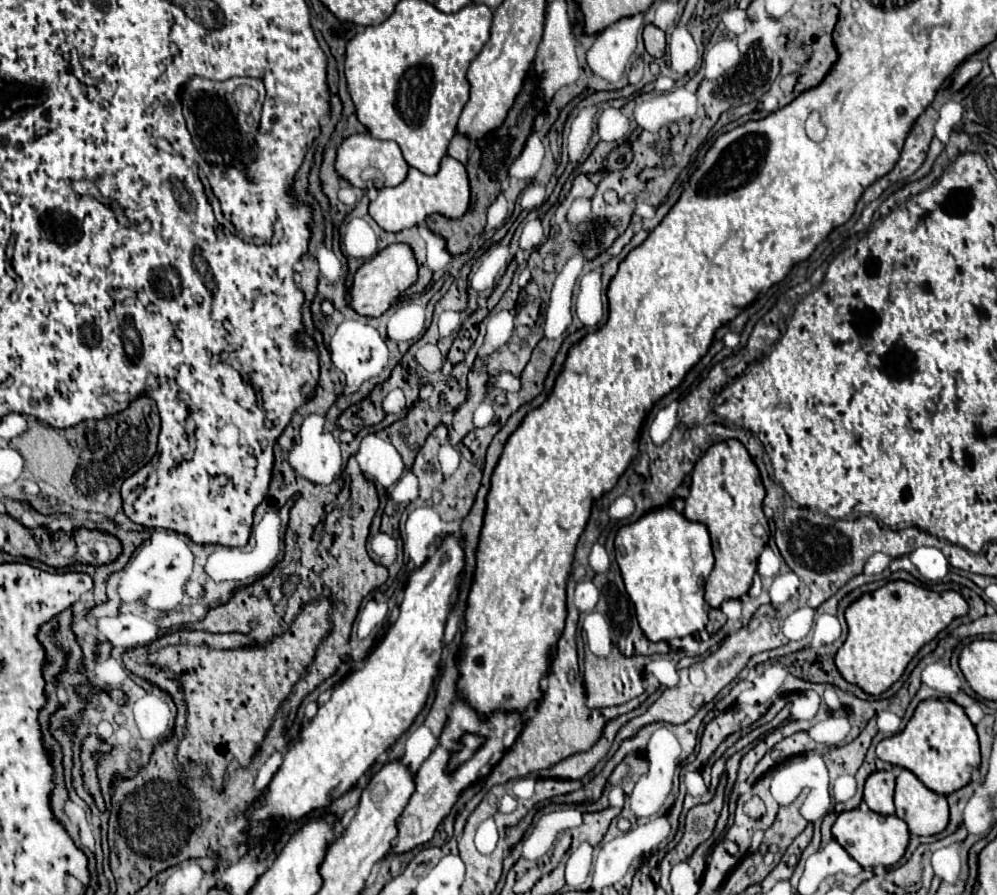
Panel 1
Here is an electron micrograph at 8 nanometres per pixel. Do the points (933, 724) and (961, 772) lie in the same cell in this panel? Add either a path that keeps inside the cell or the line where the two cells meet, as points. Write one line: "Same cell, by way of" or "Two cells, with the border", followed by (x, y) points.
Same cell, by way of (949, 761)

